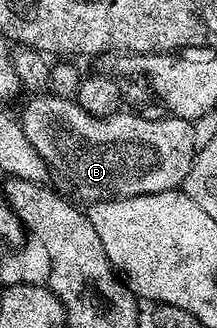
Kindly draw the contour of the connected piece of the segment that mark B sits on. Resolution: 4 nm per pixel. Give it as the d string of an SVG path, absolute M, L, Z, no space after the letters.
M54 93L46 94L32 94L29 101L23 107L23 112L17 115L17 120L23 131L29 139L29 145L33 147L40 154L40 157L47 163L48 168L52 172L55 171L80 195L81 198L87 199L86 201L104 200L104 199L119 199L137 197L143 194L155 194L162 191L174 191L182 184L184 177L189 173L191 163L195 159L196 148L194 145L194 129L192 127L192 120L190 119L177 119L174 117L166 117L159 121L147 121L140 113L116 113L114 115L90 115L85 113L85 109L81 109L81 105L74 98L62 99L59 95Z

